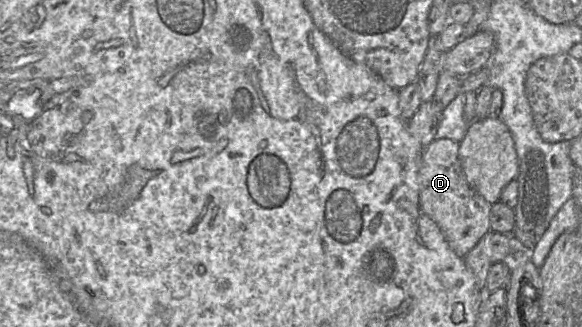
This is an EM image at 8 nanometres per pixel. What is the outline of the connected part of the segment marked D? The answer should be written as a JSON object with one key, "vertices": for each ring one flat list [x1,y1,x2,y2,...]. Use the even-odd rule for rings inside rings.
{"vertices":[[448,138,432,140,420,157,417,182,421,209,439,226,453,252,464,258,490,231,491,204,468,184,460,165,459,143]]}

